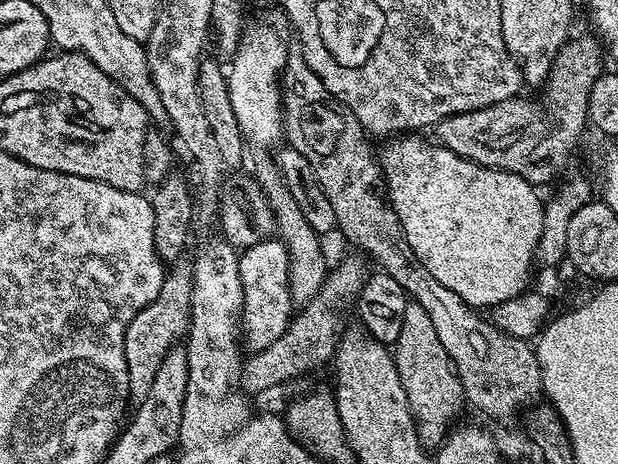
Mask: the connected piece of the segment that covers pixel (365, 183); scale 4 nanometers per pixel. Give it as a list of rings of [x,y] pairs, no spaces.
[[[301,55],[287,56],[280,84],[285,140],[288,142],[289,148],[300,151],[300,155],[304,155],[304,159],[308,159],[324,195],[328,195],[328,203],[332,203],[332,211],[336,211],[337,232],[339,234],[342,232],[356,248],[363,249],[363,251],[358,251],[365,254],[367,258],[370,256],[378,264],[377,268],[381,272],[396,279],[396,283],[400,283],[407,298],[424,307],[426,314],[432,319],[433,326],[436,327],[436,335],[439,336],[440,343],[448,351],[455,371],[459,375],[459,381],[463,385],[465,404],[470,407],[475,405],[480,412],[487,413],[490,417],[499,417],[502,421],[516,415],[518,417],[527,407],[533,406],[543,396],[543,391],[540,363],[531,342],[514,338],[498,329],[491,320],[484,317],[482,319],[475,306],[466,305],[464,299],[460,299],[460,295],[456,295],[456,291],[448,291],[448,287],[444,287],[444,283],[438,282],[428,272],[428,267],[424,267],[424,263],[420,263],[420,259],[416,259],[416,251],[412,251],[396,211],[384,196],[384,178],[379,154],[376,149],[370,146],[372,144],[371,138],[356,119],[356,115],[349,112],[345,105],[337,101],[326,90],[324,83],[316,75],[316,71],[312,71],[312,67],[308,67],[308,63]]]

